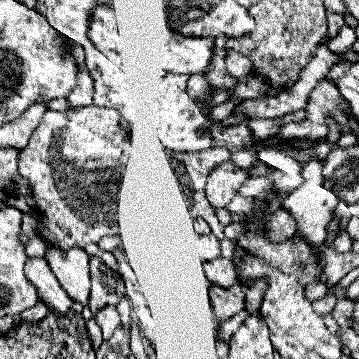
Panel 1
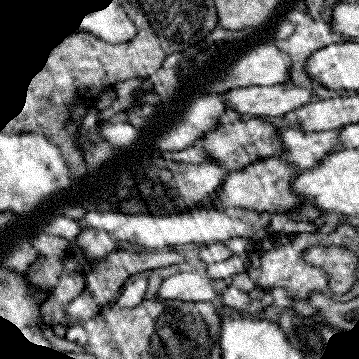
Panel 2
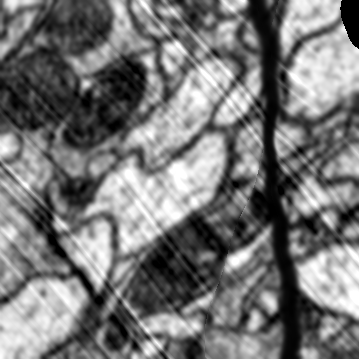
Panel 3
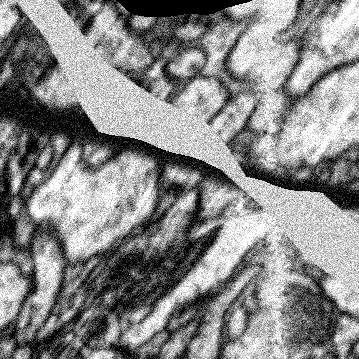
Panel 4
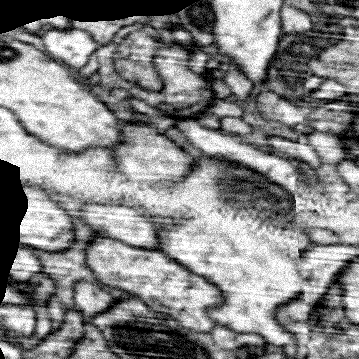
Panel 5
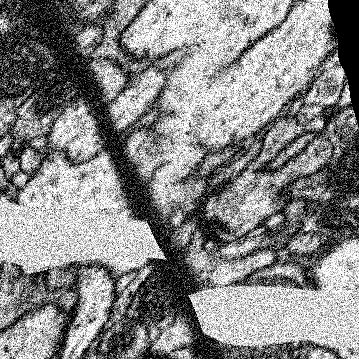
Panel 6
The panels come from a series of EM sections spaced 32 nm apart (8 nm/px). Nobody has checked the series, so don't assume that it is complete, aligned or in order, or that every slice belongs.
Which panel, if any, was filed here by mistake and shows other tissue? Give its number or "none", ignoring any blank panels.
1

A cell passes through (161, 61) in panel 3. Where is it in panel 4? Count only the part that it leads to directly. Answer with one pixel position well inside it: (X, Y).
(184, 68)

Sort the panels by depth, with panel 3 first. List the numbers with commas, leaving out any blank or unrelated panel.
3, 5, 2, 4, 6

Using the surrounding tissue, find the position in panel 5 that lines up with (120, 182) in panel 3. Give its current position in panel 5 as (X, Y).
(234, 314)

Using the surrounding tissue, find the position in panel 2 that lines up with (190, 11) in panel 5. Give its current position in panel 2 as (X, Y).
(314, 336)

